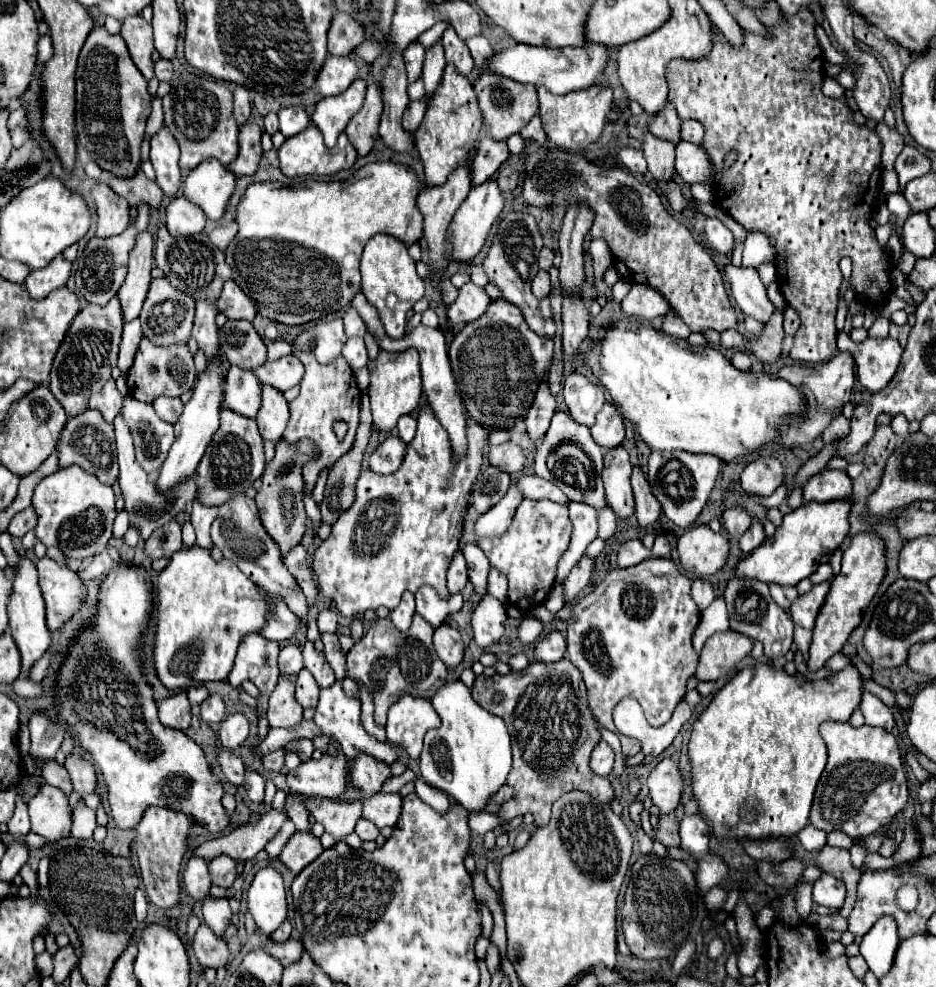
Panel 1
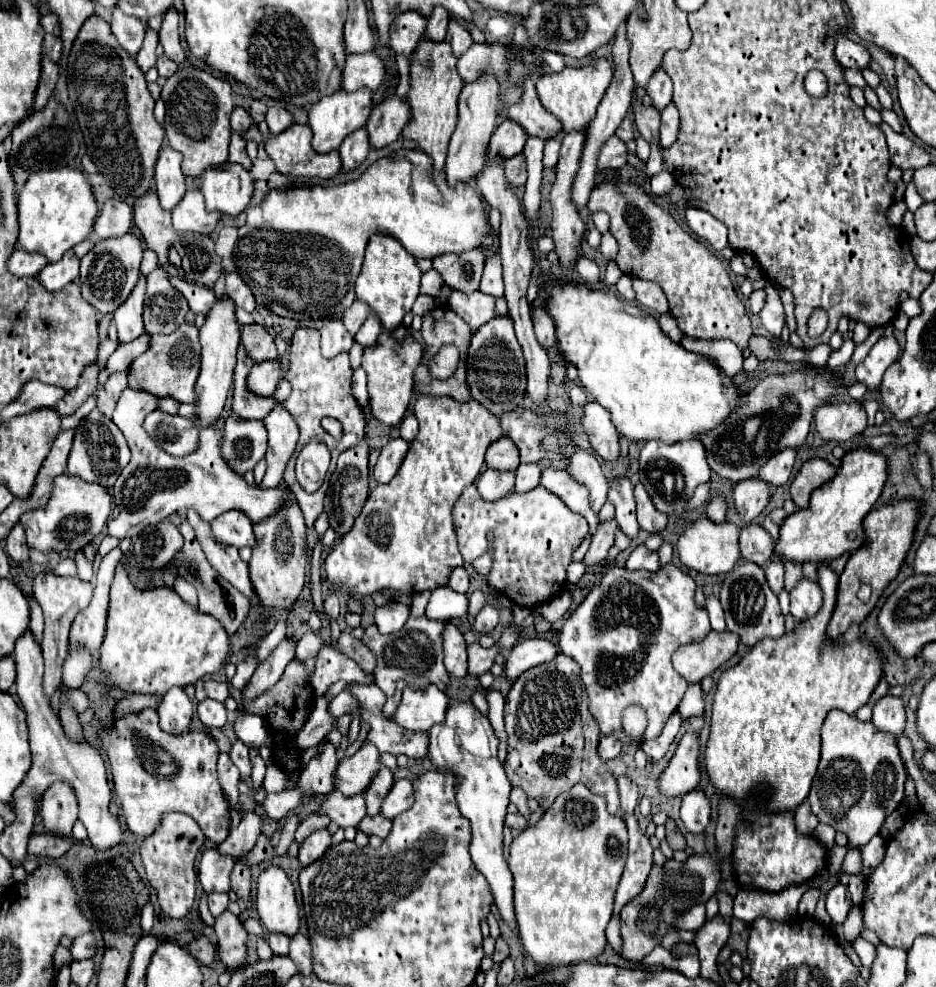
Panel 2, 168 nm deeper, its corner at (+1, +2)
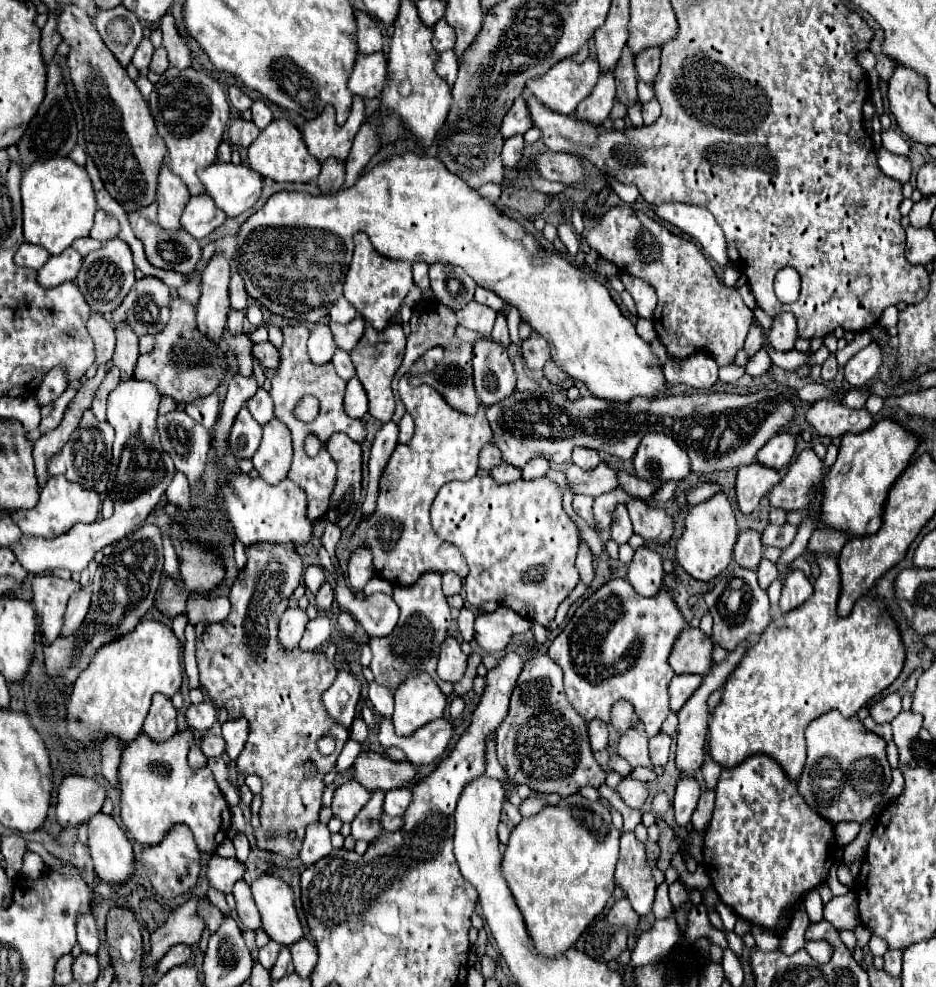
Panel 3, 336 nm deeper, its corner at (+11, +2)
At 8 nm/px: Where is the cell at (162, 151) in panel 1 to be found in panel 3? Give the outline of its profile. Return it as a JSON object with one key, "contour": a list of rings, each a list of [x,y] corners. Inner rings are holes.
{"contour":[[[163,165],[159,173],[159,187],[157,187],[157,203],[159,203],[159,225],[163,229],[181,229],[179,217],[183,213],[183,205],[187,205],[191,193],[175,177],[167,165]]]}

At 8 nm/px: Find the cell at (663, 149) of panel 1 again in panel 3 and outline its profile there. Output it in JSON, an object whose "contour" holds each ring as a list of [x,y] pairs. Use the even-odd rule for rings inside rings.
{"contour":[[[623,49],[621,59],[615,67],[615,81],[617,81],[617,99],[625,105],[637,101],[637,73],[635,73],[635,57],[627,49]]]}

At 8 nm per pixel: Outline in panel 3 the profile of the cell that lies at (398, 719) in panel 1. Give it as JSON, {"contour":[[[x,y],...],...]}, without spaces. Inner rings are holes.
{"contour":[[[427,673],[409,677],[395,689],[393,725],[399,735],[411,735],[445,711],[447,697]]]}

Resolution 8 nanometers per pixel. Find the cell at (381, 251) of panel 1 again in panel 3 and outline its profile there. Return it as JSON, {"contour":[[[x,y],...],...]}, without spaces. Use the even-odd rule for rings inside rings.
{"contour":[[[357,233],[353,239],[355,239],[355,253],[353,253],[353,261],[351,261],[351,267],[347,271],[347,279],[343,285],[343,297],[357,309],[357,315],[361,315],[377,331],[383,331],[389,319],[403,305],[403,299],[409,287],[413,285],[411,263],[393,261],[393,259],[385,259],[377,255],[377,251],[373,249],[365,233]]]}

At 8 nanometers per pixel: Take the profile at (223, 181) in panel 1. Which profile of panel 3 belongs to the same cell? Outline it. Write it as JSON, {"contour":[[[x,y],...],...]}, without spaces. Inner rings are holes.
{"contour":[[[213,163],[199,171],[199,179],[215,205],[229,217],[237,217],[253,207],[263,189],[263,177],[247,165]]]}

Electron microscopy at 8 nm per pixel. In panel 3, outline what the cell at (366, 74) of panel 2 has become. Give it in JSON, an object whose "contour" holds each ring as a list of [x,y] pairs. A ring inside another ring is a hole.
{"contour":[[[381,51],[373,55],[359,55],[349,77],[349,89],[353,91],[353,95],[359,95],[363,99],[375,99],[387,85],[387,77],[387,59]]]}

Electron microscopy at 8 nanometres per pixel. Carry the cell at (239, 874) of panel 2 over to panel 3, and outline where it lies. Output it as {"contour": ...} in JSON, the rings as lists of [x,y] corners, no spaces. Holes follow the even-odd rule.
{"contour":[[[237,881],[233,887],[233,895],[237,901],[237,913],[239,913],[241,923],[251,931],[261,929],[261,917],[259,917],[259,911],[255,907],[255,901],[253,901],[251,887],[245,881]]]}

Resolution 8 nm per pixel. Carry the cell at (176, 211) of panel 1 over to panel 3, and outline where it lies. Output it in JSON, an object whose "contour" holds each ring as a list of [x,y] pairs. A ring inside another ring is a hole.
{"contour":[[[195,195],[189,199],[189,203],[183,211],[181,225],[197,241],[201,241],[209,233],[213,233],[225,219],[227,219],[227,215],[217,209],[217,205],[213,203],[213,199],[209,195]]]}

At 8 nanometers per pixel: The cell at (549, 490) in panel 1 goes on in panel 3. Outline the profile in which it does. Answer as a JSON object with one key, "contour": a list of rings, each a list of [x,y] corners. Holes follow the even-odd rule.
{"contour":[[[599,463],[589,473],[583,473],[583,469],[575,469],[575,465],[571,465],[565,471],[565,475],[567,475],[573,495],[577,493],[599,495],[599,493],[607,493],[619,487],[619,471],[609,467],[607,463]]]}

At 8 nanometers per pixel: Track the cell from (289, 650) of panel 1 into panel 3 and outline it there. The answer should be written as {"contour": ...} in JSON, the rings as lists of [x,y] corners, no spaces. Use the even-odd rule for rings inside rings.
{"contour":[[[319,615],[317,619],[307,623],[307,629],[305,629],[305,635],[303,635],[299,647],[303,651],[319,649],[325,641],[329,641],[329,637],[331,637],[331,621],[327,615]]]}

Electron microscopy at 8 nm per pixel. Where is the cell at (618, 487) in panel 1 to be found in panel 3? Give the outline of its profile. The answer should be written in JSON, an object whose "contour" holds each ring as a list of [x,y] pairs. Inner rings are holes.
{"contour":[[[619,505],[613,515],[613,523],[611,523],[611,539],[617,541],[617,545],[623,545],[629,541],[631,535],[633,535],[633,527],[631,527],[629,513],[625,505]]]}

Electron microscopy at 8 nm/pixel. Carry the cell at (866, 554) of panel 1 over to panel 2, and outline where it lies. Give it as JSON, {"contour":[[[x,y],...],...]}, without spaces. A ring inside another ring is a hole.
{"contour":[[[901,501],[897,505],[883,505],[873,509],[865,521],[863,521],[863,531],[865,531],[865,541],[859,549],[855,549],[845,565],[845,571],[839,575],[839,587],[837,587],[837,603],[833,609],[833,615],[827,625],[827,639],[837,641],[849,625],[861,623],[875,607],[877,599],[881,597],[883,589],[891,579],[897,577],[901,563],[911,547],[913,541],[913,531],[915,531],[915,521],[919,515],[919,507],[915,501]],[[861,585],[871,585],[871,599],[867,603],[861,603],[857,599],[857,591]]]}

